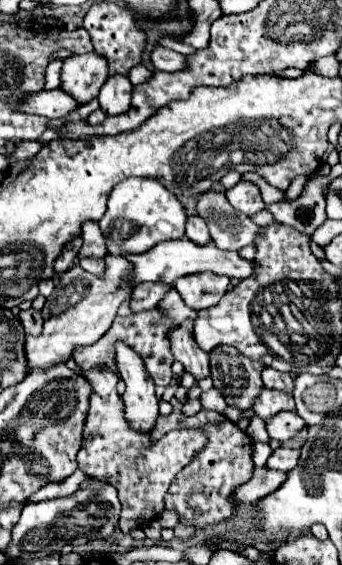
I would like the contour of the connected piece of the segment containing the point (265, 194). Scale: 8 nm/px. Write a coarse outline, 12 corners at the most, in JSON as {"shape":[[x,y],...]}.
{"shape":[[256,173],[241,179],[257,185],[266,205],[283,201],[285,191],[271,186]]}

